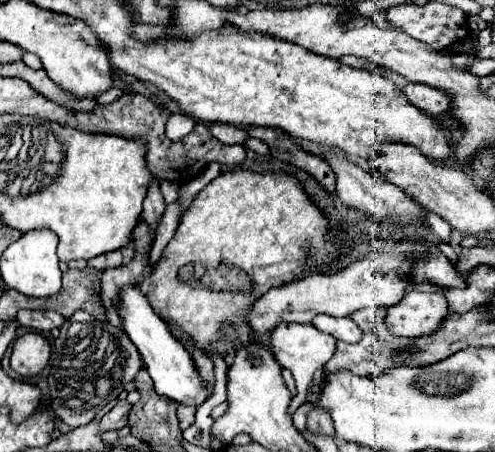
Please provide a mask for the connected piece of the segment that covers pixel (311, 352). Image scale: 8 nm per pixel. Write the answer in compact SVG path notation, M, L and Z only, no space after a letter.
M279 323L273 331L273 337L271 337L271 345L273 345L273 353L279 361L281 367L289 369L297 381L297 395L293 397L289 405L289 414L292 415L295 409L299 408L299 405L303 405L307 401L307 395L309 395L309 385L313 383L315 379L315 373L319 373L325 363L333 357L335 353L335 345L337 345L337 339L319 331L315 325L297 325L297 323Z

